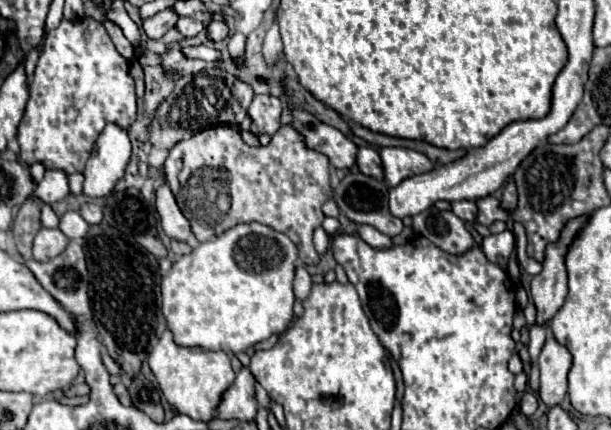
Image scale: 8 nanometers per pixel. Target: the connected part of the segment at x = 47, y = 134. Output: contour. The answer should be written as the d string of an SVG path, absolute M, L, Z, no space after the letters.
M94 18L62 20L56 30L46 32L44 50L36 64L36 72L30 80L30 98L26 104L26 112L18 126L20 156L26 164L44 162L46 168L58 166L68 174L82 172L102 128L108 122L118 122L120 126L128 128L134 116L136 116L136 92L134 92L134 80L128 74L128 60L124 60L116 52L102 22L96 22Z

